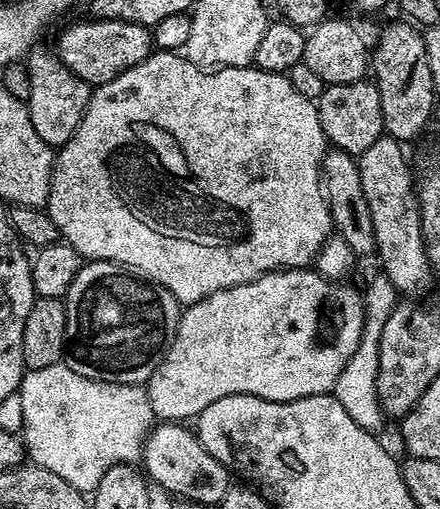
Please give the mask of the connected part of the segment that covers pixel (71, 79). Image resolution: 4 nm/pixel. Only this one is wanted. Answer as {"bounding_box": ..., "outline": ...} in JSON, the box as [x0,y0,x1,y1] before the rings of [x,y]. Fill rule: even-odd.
{"bounding_box":[28,49,91,148],"outline":[[[31,49],[28,55],[28,71],[32,94],[28,101],[32,125],[37,135],[53,148],[61,148],[76,132],[80,120],[90,106],[91,83],[76,76],[62,63],[57,53]],[[30,62],[30,64],[29,64]]]}

